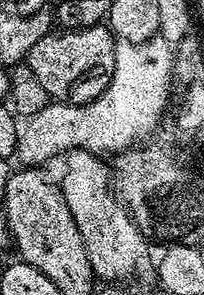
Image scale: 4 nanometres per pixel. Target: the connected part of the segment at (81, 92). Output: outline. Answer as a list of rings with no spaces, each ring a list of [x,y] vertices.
[[[105,24],[86,25],[82,29],[70,29],[67,33],[51,31],[32,47],[25,64],[32,67],[36,79],[54,101],[72,105],[86,105],[95,101],[110,85],[114,69],[118,65],[116,38]]]

